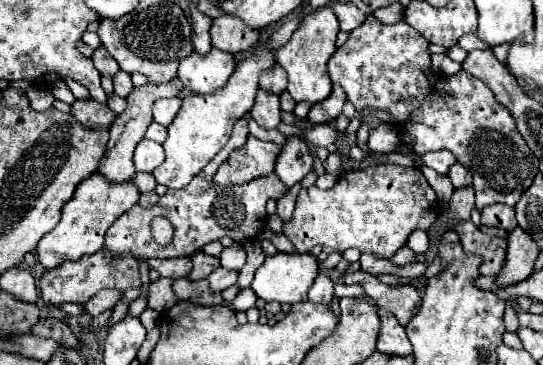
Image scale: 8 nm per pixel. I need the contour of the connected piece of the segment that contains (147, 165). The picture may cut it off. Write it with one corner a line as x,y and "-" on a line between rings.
142,140
134,152
134,166
138,172
152,172
164,162
164,148
158,142

